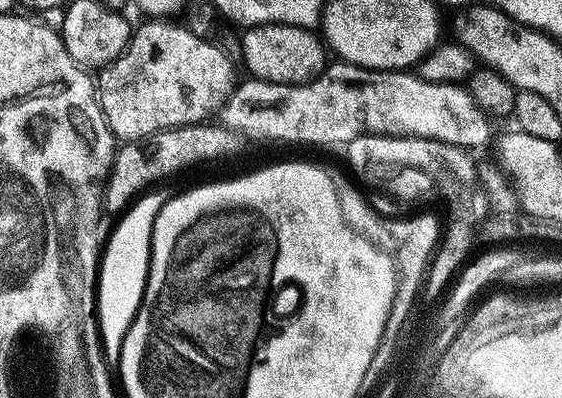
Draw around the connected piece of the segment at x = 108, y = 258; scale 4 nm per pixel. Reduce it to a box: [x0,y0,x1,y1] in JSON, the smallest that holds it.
[96,186,173,367]

